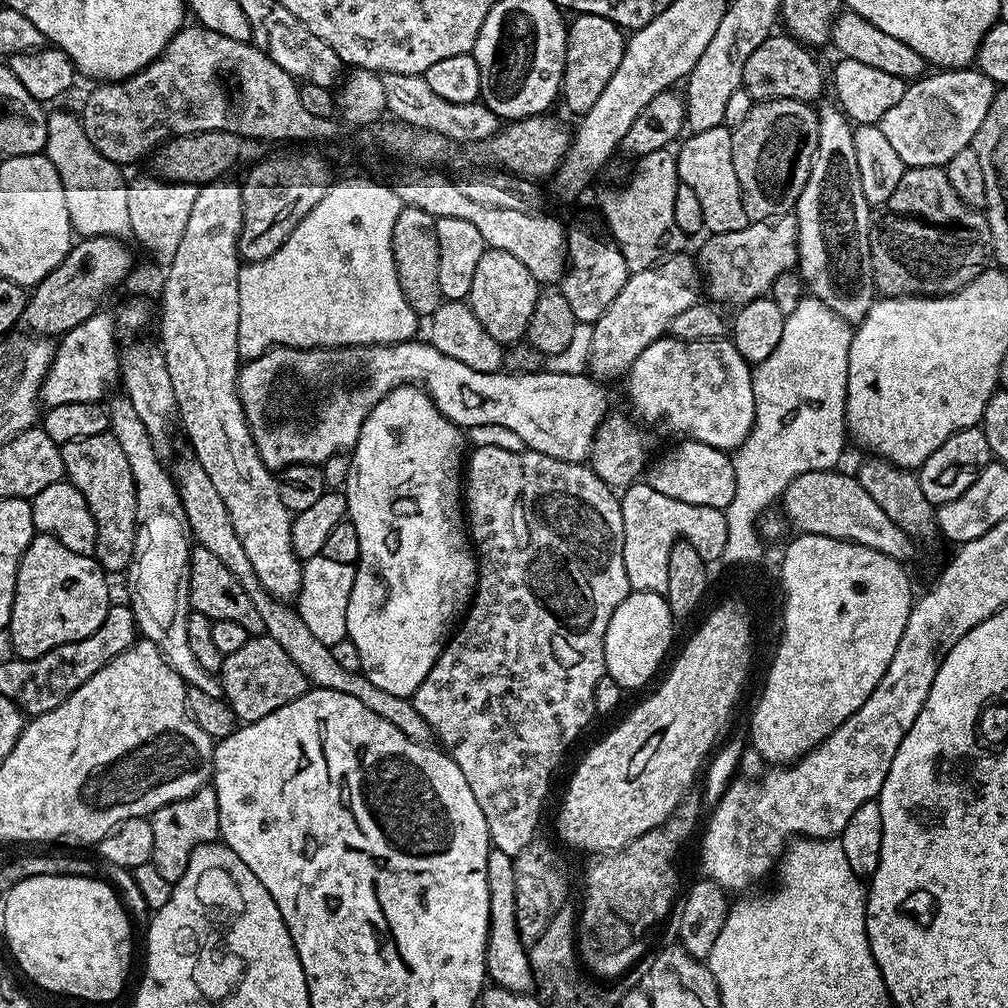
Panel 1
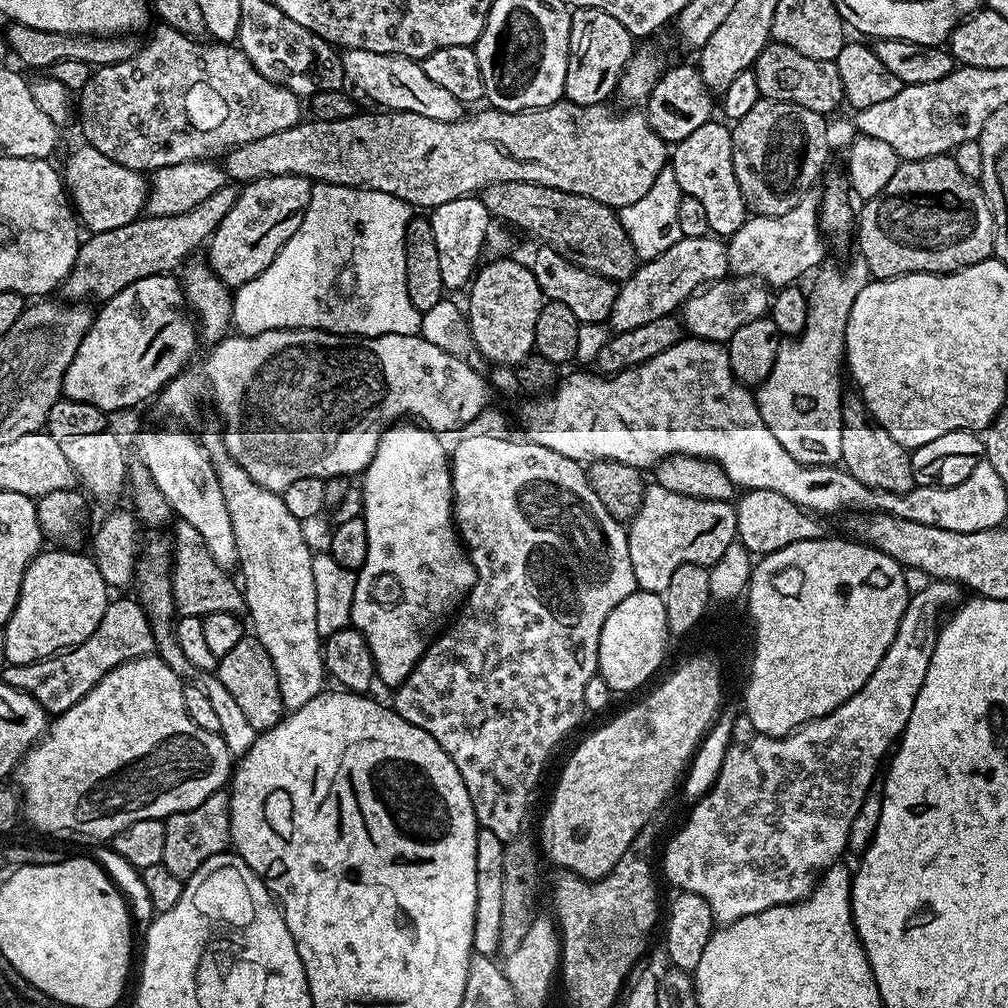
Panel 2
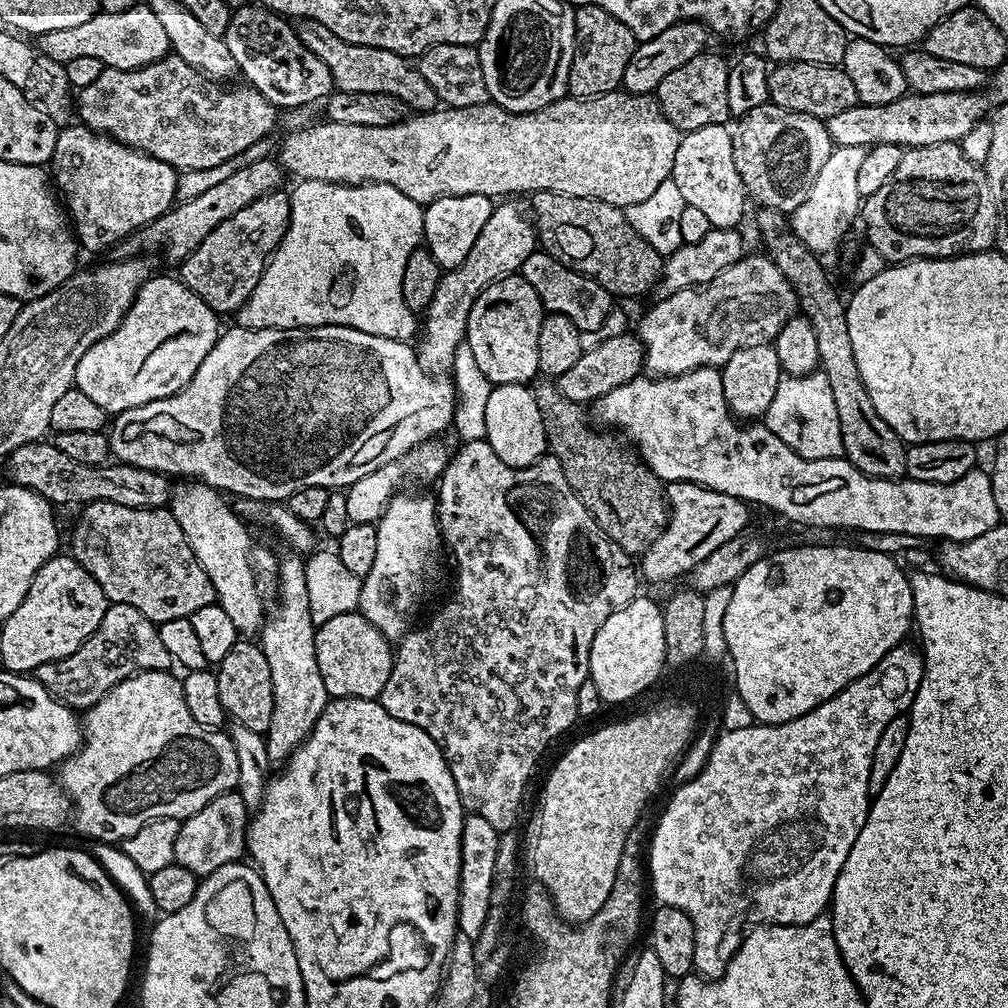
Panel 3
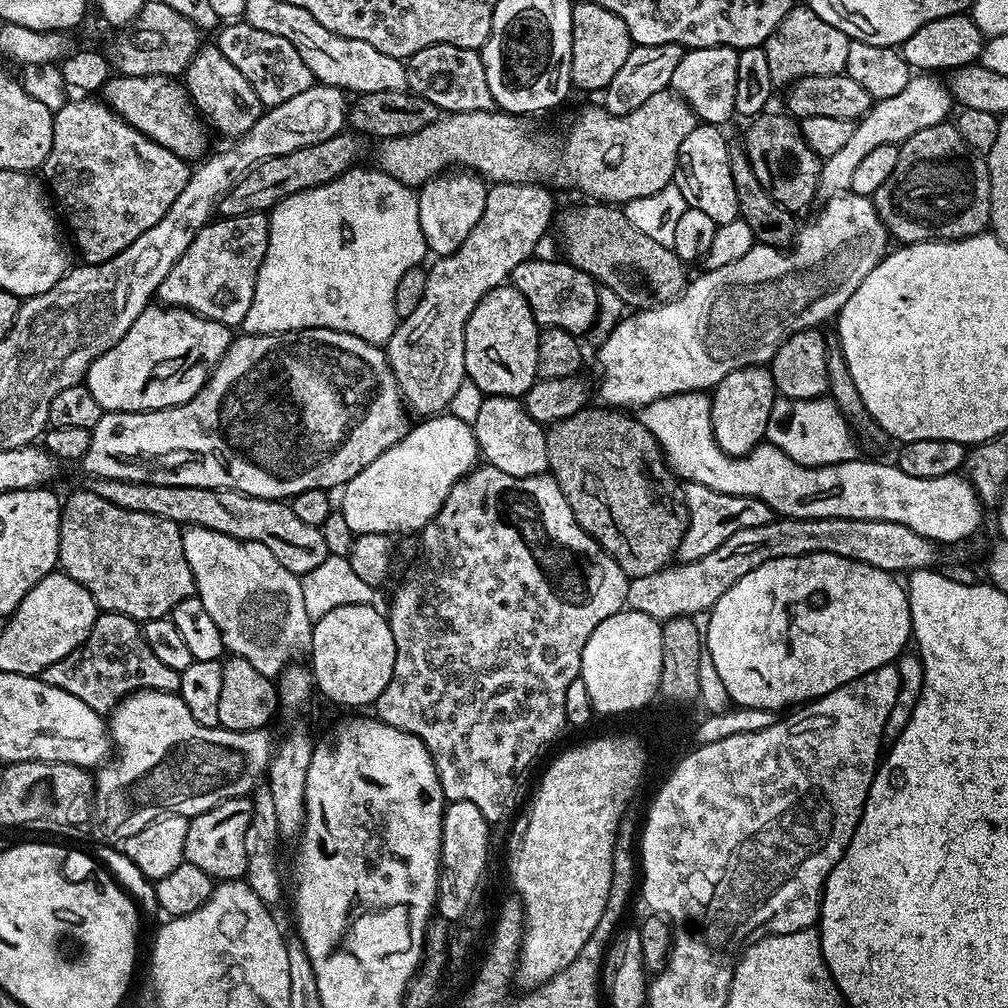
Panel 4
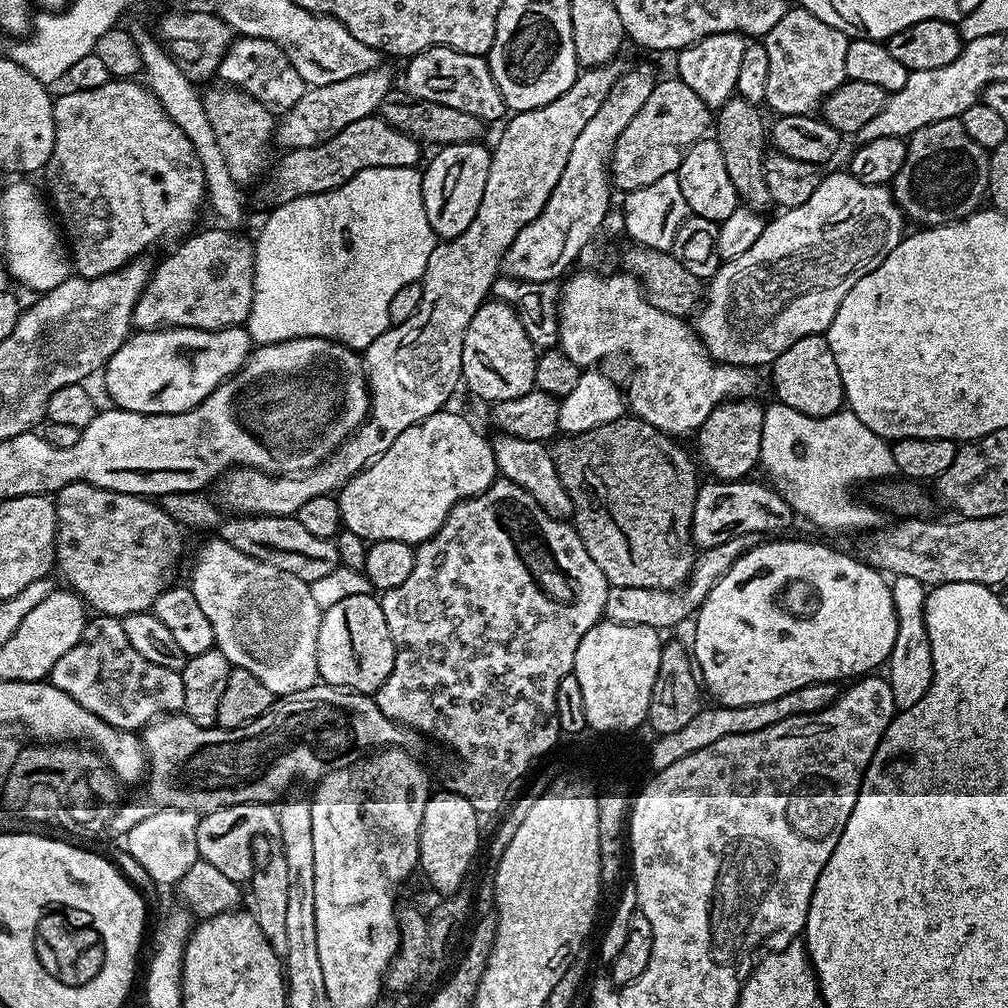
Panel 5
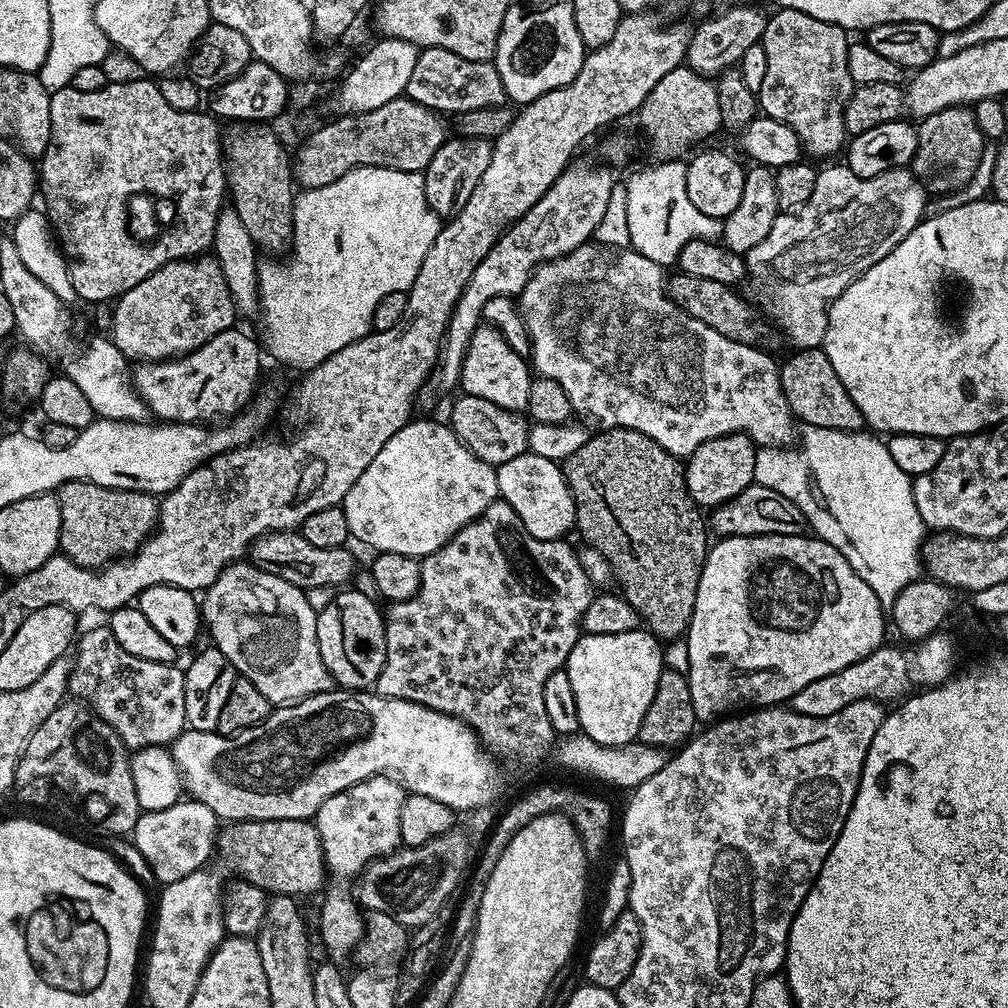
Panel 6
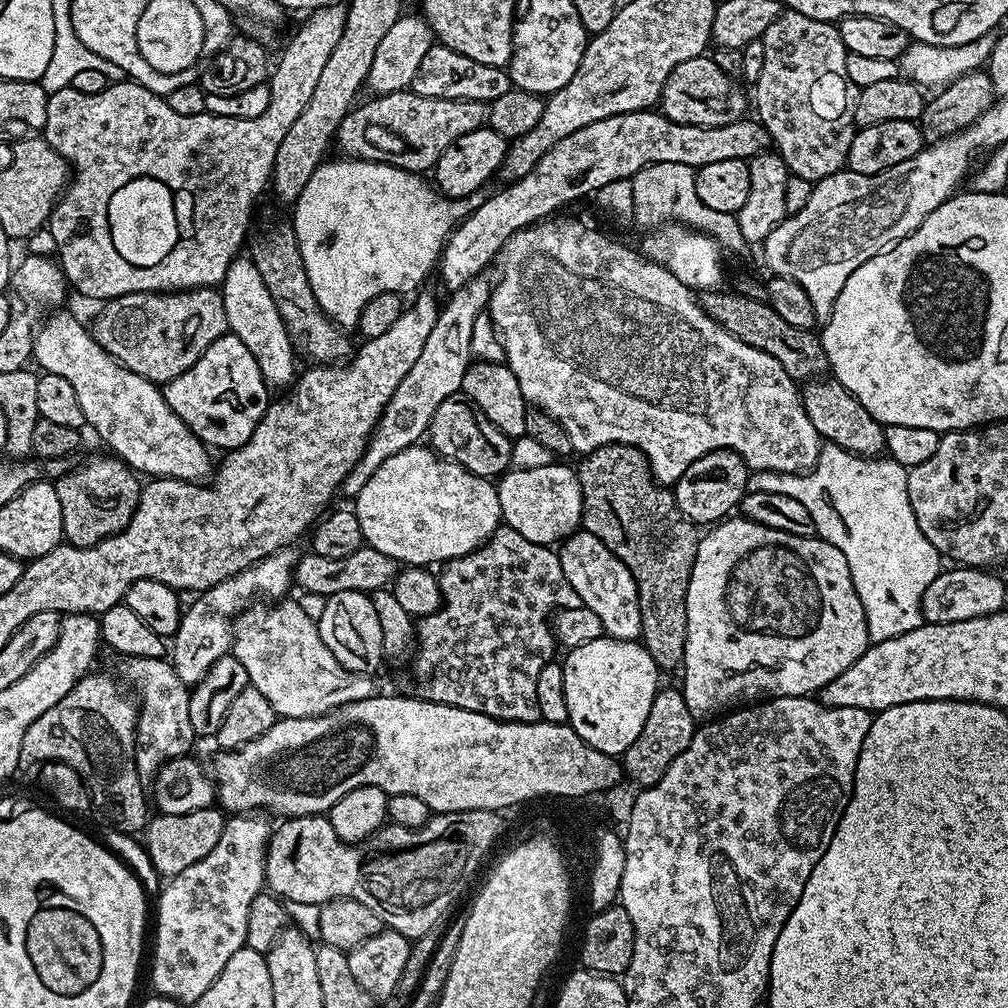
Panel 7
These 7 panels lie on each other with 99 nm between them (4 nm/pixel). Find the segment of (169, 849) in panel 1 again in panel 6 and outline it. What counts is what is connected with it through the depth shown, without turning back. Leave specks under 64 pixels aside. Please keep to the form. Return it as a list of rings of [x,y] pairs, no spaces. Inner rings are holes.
[[[238,820],[228,822],[219,829],[216,848],[228,859],[237,877],[249,880],[254,886],[269,894],[281,894],[303,898],[316,892],[324,884],[326,865],[320,831],[312,820]]]

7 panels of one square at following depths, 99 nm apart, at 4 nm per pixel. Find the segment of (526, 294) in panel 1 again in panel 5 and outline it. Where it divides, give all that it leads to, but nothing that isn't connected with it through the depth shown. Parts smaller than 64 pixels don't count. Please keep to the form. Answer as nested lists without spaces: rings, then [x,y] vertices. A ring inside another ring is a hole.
[[[489,298],[481,304],[480,308],[470,318],[470,326],[462,342],[462,380],[476,396],[481,396],[487,402],[509,400],[518,398],[522,394],[533,391],[536,382],[536,358],[538,349],[526,334],[518,314],[509,304],[495,298]]]

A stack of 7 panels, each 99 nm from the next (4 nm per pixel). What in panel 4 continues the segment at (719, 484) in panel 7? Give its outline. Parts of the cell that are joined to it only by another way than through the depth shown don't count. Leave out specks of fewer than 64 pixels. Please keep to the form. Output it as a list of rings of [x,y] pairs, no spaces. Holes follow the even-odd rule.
[[[755,364],[730,370],[722,382],[711,389],[712,425],[718,446],[728,456],[744,456],[759,444],[765,443],[770,422],[770,410],[778,398],[776,383],[767,367]]]

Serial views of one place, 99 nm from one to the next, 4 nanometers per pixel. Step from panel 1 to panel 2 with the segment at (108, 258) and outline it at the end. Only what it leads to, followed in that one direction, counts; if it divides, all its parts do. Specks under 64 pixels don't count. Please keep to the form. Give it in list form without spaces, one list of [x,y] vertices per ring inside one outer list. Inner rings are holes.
[[[228,182],[186,213],[172,217],[144,214],[126,226],[118,226],[118,230],[91,233],[81,243],[78,258],[74,258],[74,266],[62,285],[63,299],[68,302],[103,302],[118,294],[118,290],[126,290],[130,282],[138,282],[138,278],[175,273],[175,268],[179,269],[195,248],[201,249],[212,239],[222,218],[230,214],[230,206],[234,206],[237,195],[237,185]]]

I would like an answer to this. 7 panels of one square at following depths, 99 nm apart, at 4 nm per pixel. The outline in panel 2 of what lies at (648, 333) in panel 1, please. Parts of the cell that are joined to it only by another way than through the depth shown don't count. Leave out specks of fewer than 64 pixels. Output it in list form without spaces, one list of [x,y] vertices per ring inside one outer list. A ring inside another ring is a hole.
[[[712,234],[681,236],[674,246],[670,246],[670,250],[658,254],[652,260],[643,261],[636,273],[617,287],[610,317],[611,331],[634,330],[634,326],[646,326],[646,322],[673,315],[691,296],[728,275],[728,246],[723,239]]]

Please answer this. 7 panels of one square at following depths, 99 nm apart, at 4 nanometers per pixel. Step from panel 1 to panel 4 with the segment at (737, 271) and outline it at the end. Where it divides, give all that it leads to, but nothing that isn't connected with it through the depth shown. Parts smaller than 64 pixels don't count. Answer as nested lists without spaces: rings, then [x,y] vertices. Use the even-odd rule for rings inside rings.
[[[913,74],[899,94],[893,94],[891,98],[885,100],[875,101],[863,120],[856,124],[854,134],[850,134],[842,150],[830,154],[821,163],[819,195],[827,198],[849,191],[854,182],[854,170],[862,162],[862,158],[870,154],[870,150],[883,144],[899,146],[906,138],[918,134],[918,130],[926,130],[926,126],[938,126],[945,123],[953,111],[954,101],[947,83],[940,79],[941,77],[936,74]]]

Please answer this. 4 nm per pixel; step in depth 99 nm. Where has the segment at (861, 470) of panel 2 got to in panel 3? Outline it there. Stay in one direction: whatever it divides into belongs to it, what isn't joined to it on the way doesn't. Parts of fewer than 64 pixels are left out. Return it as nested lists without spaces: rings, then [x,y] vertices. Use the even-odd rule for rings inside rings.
[[[757,207],[755,211],[756,228],[764,239],[763,251],[792,284],[792,289],[796,291],[799,311],[807,316],[810,326],[814,326],[820,359],[818,368],[826,374],[826,382],[830,382],[830,395],[834,398],[835,408],[838,409],[843,455],[855,468],[862,470],[862,474],[877,476],[883,480],[901,479],[906,473],[908,448],[900,436],[894,434],[890,426],[886,426],[882,414],[874,410],[874,402],[870,402],[866,382],[862,382],[862,374],[858,374],[858,361],[854,358],[854,345],[850,342],[845,301],[840,301],[839,294],[832,289],[832,284],[820,265],[821,257],[811,252],[792,232],[789,217],[778,209]]]

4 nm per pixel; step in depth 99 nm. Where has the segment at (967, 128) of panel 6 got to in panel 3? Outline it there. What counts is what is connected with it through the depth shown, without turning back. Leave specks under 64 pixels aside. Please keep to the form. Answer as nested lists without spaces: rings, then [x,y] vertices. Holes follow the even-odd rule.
[[[951,140],[950,142],[934,142],[932,146],[918,146],[910,148],[902,154],[902,162],[890,174],[890,179],[881,188],[870,194],[862,204],[862,224],[864,220],[864,232],[868,235],[866,240],[867,247],[878,250],[886,262],[903,262],[905,260],[949,260],[951,256],[969,256],[975,252],[989,251],[996,243],[996,203],[994,194],[990,194],[990,182],[986,178],[981,165],[970,162],[966,154],[962,154],[959,143]]]

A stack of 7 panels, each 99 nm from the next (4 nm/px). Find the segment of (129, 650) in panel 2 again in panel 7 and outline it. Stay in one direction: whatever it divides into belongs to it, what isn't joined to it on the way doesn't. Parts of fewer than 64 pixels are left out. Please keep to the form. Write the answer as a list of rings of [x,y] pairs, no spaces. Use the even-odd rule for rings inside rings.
[[[129,656],[119,662],[119,679],[144,699],[136,718],[136,769],[141,778],[152,778],[166,761],[189,755],[192,743],[197,743],[194,726],[190,726],[190,690],[167,659]]]

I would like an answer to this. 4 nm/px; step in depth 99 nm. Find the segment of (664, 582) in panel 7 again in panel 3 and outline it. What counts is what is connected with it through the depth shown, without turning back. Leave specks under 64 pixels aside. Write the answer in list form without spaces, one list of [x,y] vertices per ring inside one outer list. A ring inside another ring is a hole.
[[[542,378],[531,387],[533,398],[538,405],[544,432],[547,436],[549,453],[558,458],[564,475],[571,488],[578,494],[579,500],[590,510],[592,517],[599,526],[628,555],[636,556],[651,544],[653,538],[667,524],[670,512],[667,507],[666,488],[658,479],[648,464],[641,461],[639,453],[629,445],[622,446],[615,433],[591,428],[587,409],[583,405],[570,402],[565,395],[557,390],[555,383],[548,378]]]

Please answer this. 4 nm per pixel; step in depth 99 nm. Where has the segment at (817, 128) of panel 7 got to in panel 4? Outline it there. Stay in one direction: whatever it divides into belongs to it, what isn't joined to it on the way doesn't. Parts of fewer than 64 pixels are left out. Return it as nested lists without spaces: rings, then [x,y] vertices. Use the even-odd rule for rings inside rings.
[[[793,6],[786,14],[786,18],[782,18],[782,22],[778,22],[778,26],[770,34],[770,38],[764,41],[762,47],[766,54],[766,62],[770,65],[770,78],[773,85],[791,86],[797,80],[807,76],[843,73],[849,43],[848,36],[842,34],[842,30],[838,30],[838,26],[830,26],[830,22],[822,22],[822,18],[818,18],[818,14],[814,14],[814,10],[803,6]]]

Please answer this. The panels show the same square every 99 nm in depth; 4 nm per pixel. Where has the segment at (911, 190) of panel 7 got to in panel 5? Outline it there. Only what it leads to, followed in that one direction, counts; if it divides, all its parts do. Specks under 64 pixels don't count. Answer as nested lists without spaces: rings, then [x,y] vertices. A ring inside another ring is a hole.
[[[847,170],[825,175],[806,202],[779,214],[765,223],[758,242],[746,254],[723,261],[707,281],[706,299],[695,313],[694,327],[712,358],[722,364],[754,369],[759,369],[760,364],[771,366],[778,354],[790,350],[798,338],[827,333],[838,306],[842,306],[842,298],[850,294],[854,282],[875,270],[906,235],[900,225],[906,217],[896,205],[891,187],[858,182]]]

